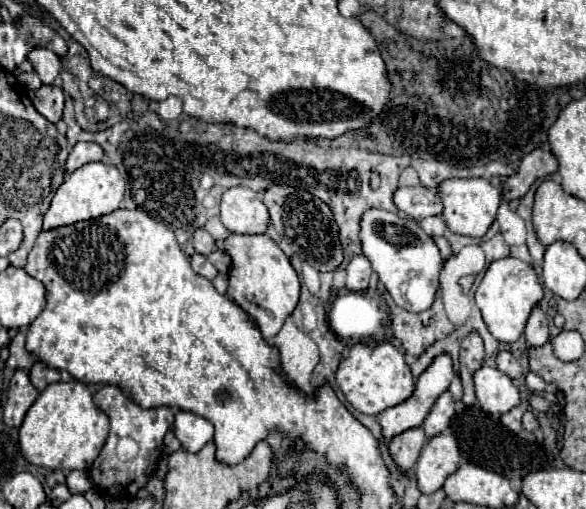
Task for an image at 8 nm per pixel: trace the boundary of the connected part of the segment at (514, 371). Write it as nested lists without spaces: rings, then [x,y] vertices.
[[[501,350],[495,360],[497,360],[497,368],[499,368],[501,372],[505,372],[509,378],[521,378],[521,376],[523,376],[521,366],[519,366],[517,358],[515,358],[511,352]]]

